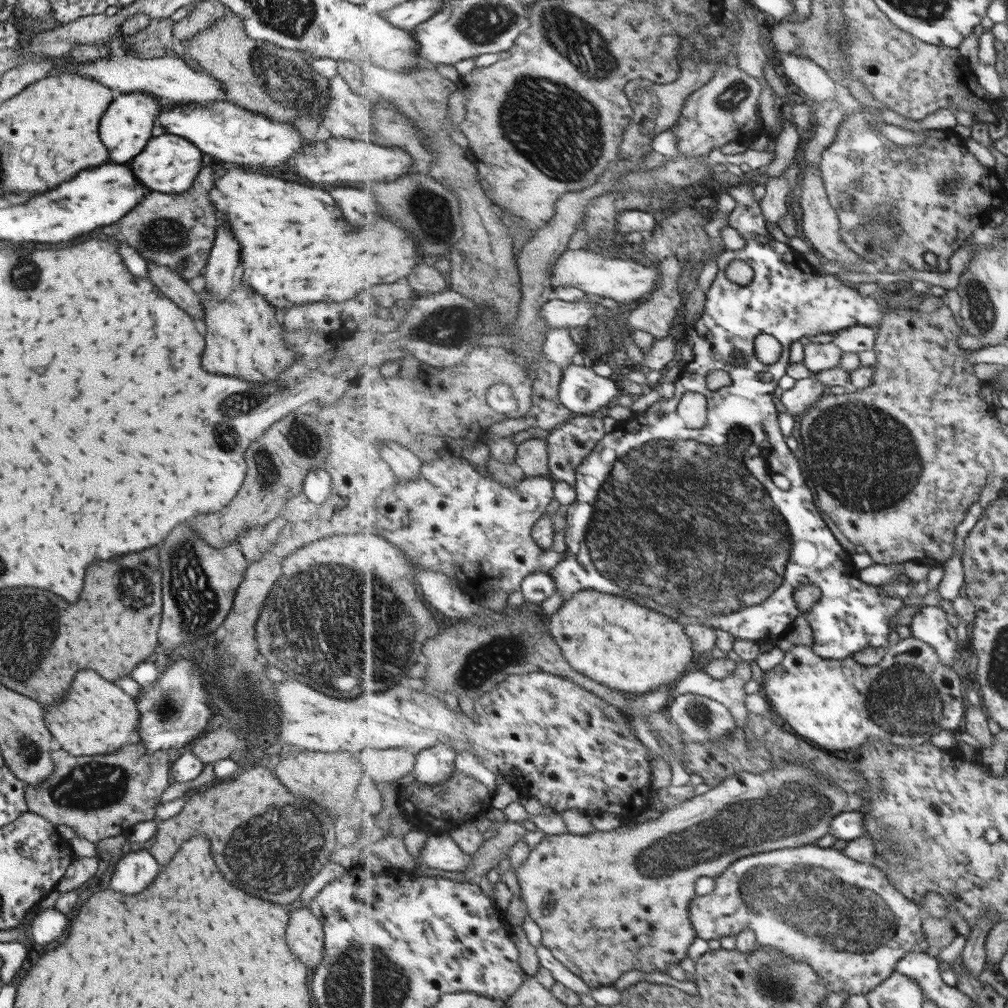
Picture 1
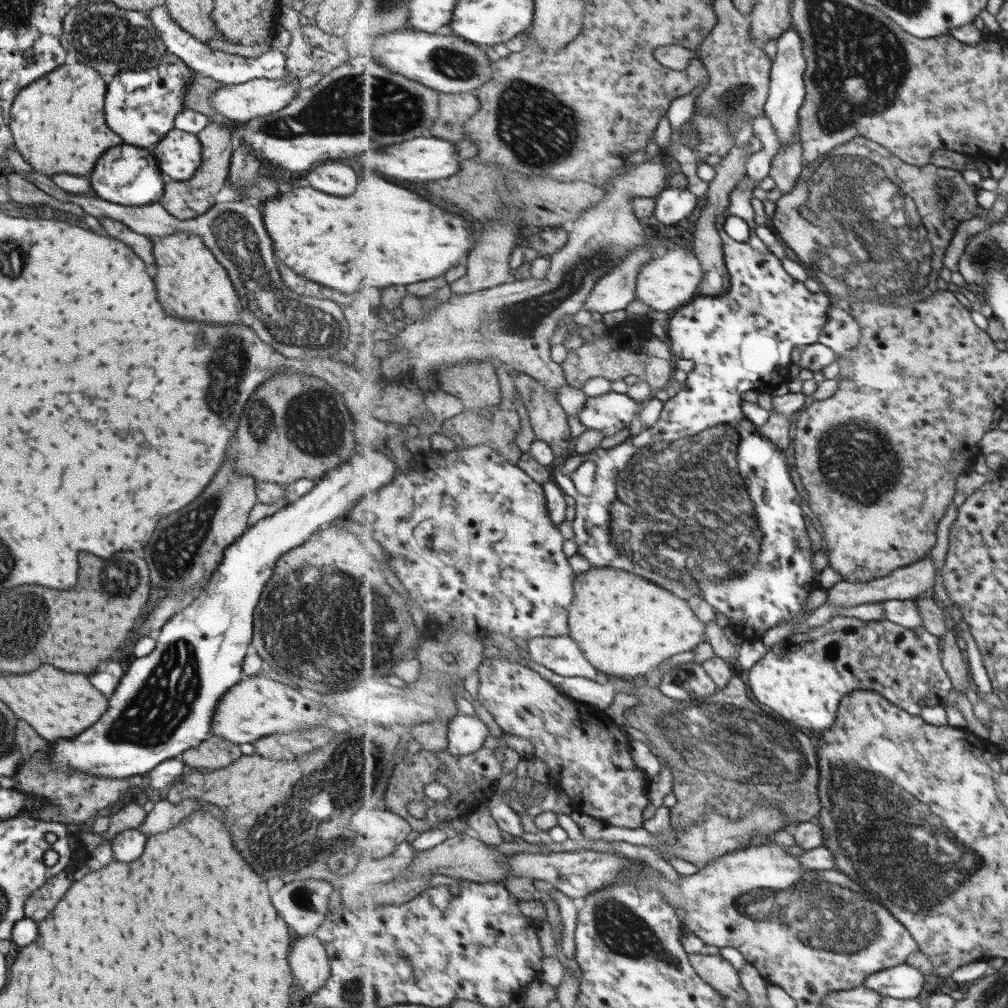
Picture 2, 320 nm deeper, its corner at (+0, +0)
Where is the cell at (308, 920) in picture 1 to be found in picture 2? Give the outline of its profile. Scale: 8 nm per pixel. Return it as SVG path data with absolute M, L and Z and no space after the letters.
M315 934L299 937L294 935L294 946L288 962L300 988L308 994L315 994L326 984L331 964L324 945Z

